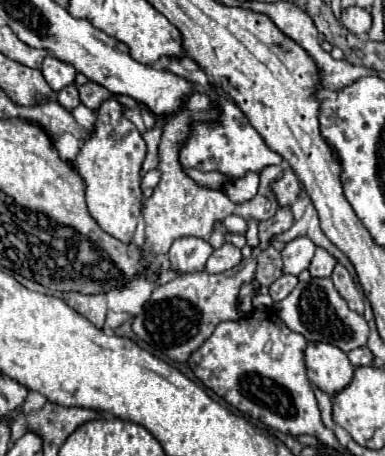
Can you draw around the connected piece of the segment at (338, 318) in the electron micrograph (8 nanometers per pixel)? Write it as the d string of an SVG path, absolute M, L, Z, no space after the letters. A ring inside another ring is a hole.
M313 277L307 283L299 281L297 287L283 301L273 305L273 309L291 331L301 333L309 343L315 343L315 341L331 343L347 353L351 349L363 347L369 337L369 327L363 315L357 315L347 307L345 299L337 295L337 289L333 287L333 281L329 277L321 277L321 279Z

